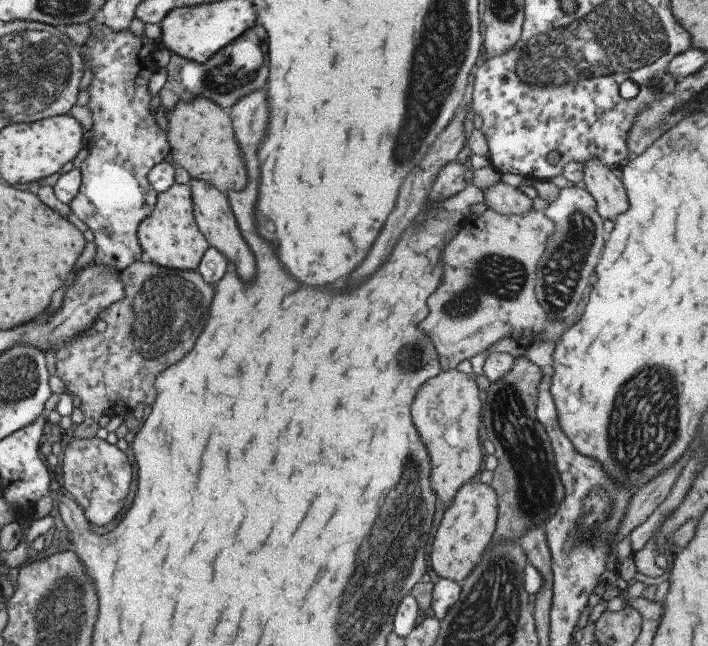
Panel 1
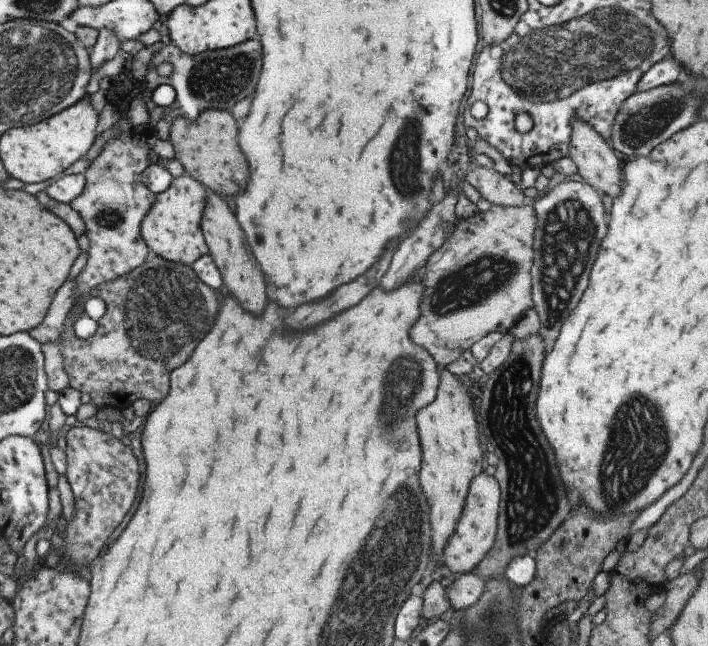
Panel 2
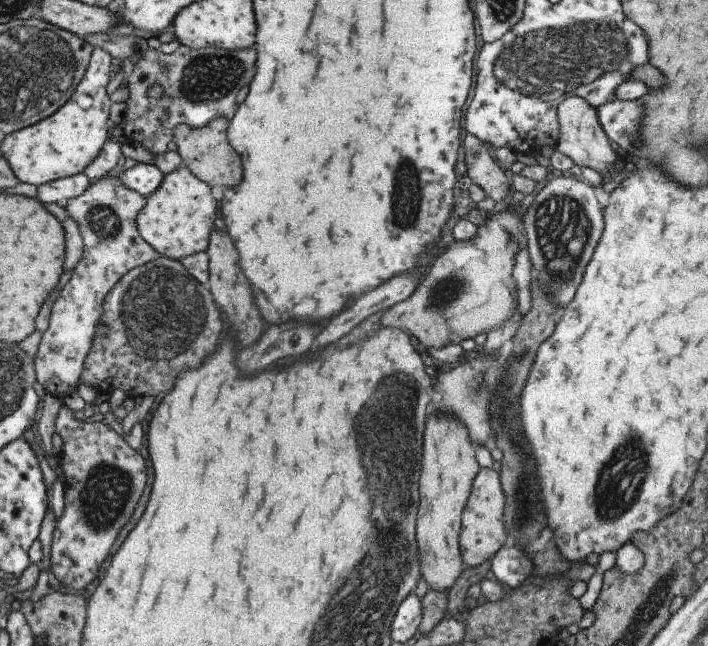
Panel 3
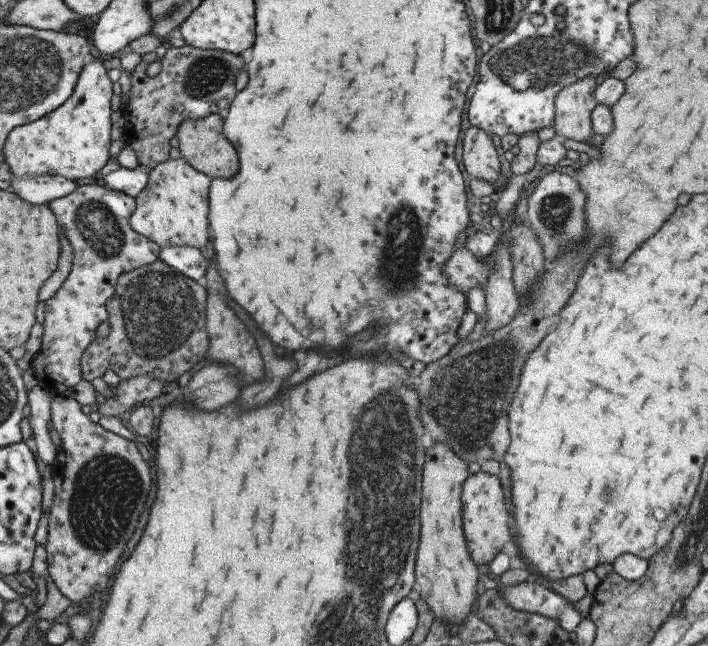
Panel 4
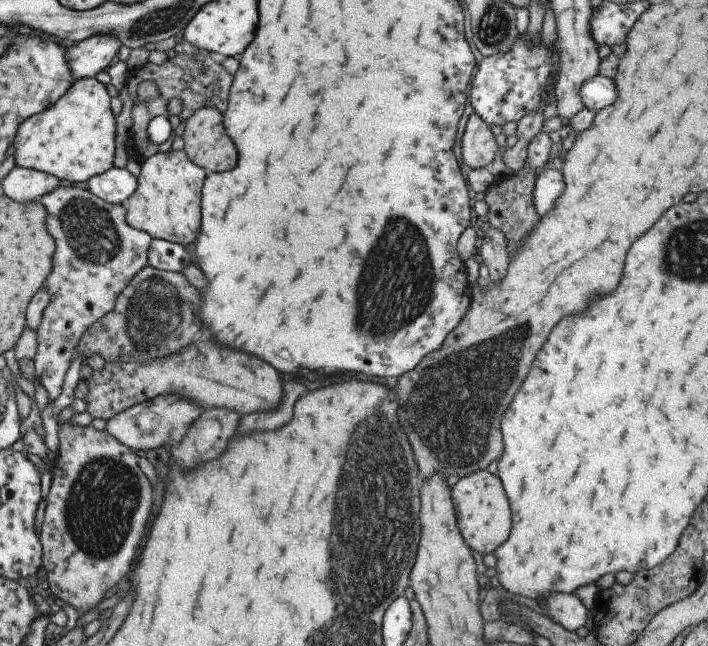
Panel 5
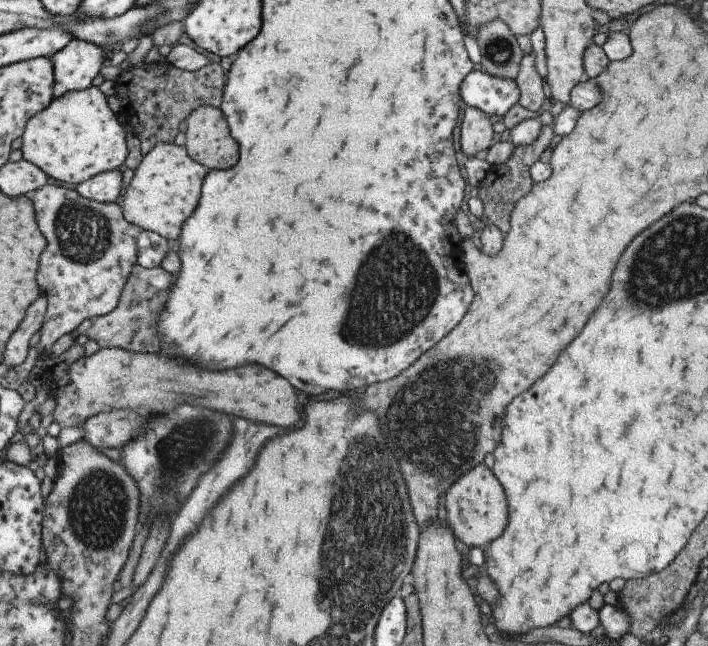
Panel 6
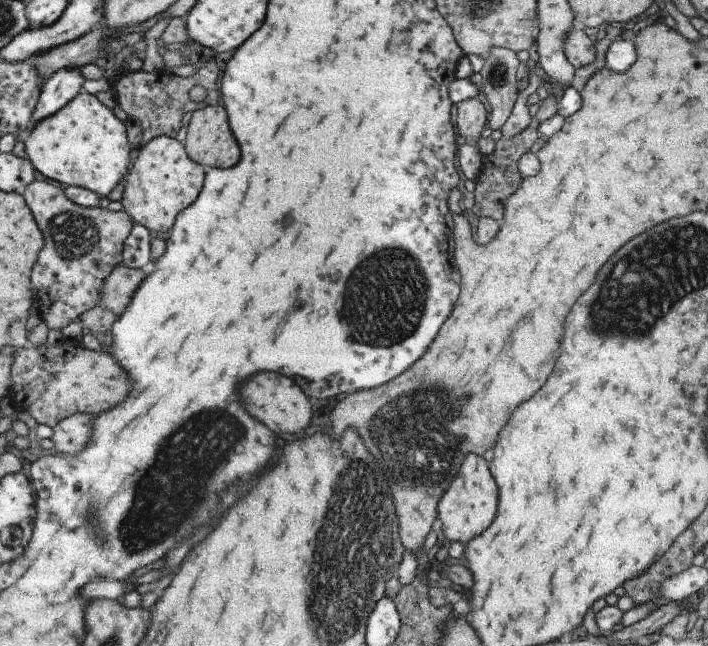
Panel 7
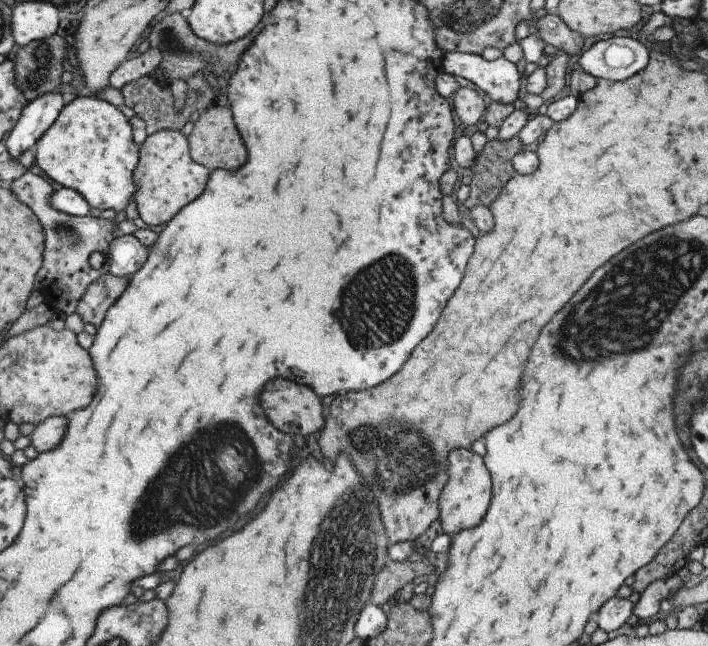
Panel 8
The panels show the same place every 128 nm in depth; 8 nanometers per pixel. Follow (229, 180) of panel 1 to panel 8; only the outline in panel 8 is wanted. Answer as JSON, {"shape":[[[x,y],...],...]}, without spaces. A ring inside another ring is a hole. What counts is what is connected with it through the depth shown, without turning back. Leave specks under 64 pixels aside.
{"shape":[[[211,104],[199,113],[199,117],[194,122],[190,134],[186,136],[188,151],[194,163],[207,166],[209,170],[215,170],[215,144],[217,144],[217,166],[225,170],[237,170],[245,162],[245,148],[243,142],[233,126],[231,112],[229,108],[223,108],[217,104]]]}

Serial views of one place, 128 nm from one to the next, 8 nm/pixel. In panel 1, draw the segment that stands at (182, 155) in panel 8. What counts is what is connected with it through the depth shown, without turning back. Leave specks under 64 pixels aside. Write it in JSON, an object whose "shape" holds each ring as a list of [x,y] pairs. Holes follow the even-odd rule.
{"shape":[[[173,183],[165,192],[157,194],[154,209],[137,226],[136,237],[140,249],[149,256],[151,263],[178,271],[196,270],[207,250],[207,241],[195,224],[187,184]]]}

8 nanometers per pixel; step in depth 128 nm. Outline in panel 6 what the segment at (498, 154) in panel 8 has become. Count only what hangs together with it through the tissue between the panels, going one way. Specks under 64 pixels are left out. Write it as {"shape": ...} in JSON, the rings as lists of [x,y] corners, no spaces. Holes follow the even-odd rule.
{"shape":[[[542,126],[539,136],[530,144],[524,147],[514,146],[512,153],[503,165],[498,167],[491,165],[489,174],[493,178],[482,180],[478,186],[478,198],[483,203],[483,214],[479,217],[485,225],[495,225],[503,234],[509,230],[509,218],[514,204],[525,196],[534,185],[530,178],[529,167],[538,161],[539,154],[551,144],[554,132],[551,126]]]}

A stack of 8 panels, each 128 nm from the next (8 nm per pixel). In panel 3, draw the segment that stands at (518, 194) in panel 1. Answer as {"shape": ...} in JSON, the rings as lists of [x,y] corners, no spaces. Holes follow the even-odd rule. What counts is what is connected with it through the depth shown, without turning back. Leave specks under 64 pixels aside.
{"shape":[[[465,135],[466,173],[473,185],[479,186],[493,202],[501,202],[509,192],[509,180],[505,170],[497,164],[491,150],[485,149],[476,136]]]}

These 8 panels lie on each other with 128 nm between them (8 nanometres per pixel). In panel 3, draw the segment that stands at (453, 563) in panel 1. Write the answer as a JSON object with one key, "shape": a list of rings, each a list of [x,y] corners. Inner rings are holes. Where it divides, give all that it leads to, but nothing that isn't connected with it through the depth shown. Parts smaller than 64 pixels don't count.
{"shape":[[[481,467],[474,476],[465,506],[460,514],[458,545],[464,567],[476,567],[507,544],[502,523],[503,504],[505,500],[503,500],[498,474],[489,467]]]}

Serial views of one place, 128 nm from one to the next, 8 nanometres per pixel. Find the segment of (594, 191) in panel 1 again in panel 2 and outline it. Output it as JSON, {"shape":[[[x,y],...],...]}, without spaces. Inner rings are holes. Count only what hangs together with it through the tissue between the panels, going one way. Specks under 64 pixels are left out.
{"shape":[[[579,118],[570,122],[572,131],[569,137],[568,157],[576,164],[577,177],[585,184],[592,186],[602,196],[617,198],[621,194],[621,173],[619,160],[613,149],[587,123]]]}

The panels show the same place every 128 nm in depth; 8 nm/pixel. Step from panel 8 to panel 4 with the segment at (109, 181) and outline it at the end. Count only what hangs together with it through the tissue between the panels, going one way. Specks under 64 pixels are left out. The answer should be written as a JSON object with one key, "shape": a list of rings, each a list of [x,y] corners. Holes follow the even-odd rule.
{"shape":[[[92,57],[78,74],[71,94],[49,114],[15,127],[6,136],[2,153],[13,179],[59,175],[74,182],[98,178],[98,170],[109,160],[109,100],[111,80],[103,69],[103,58]]]}

